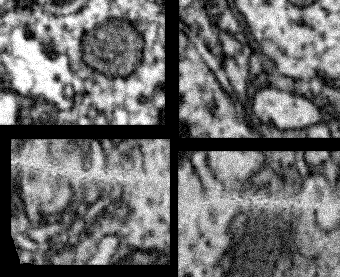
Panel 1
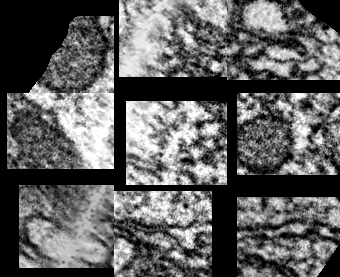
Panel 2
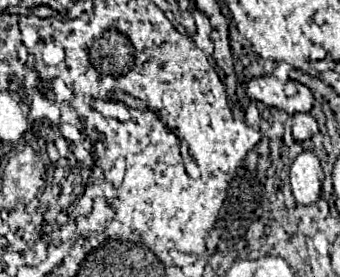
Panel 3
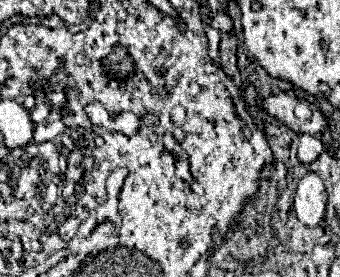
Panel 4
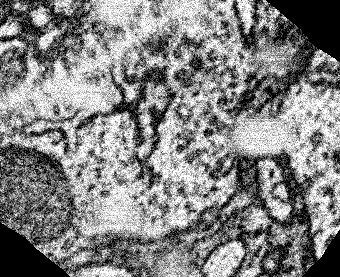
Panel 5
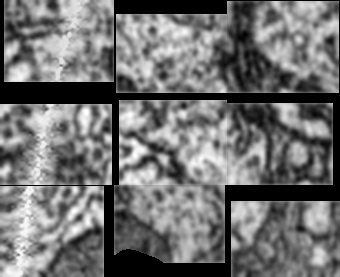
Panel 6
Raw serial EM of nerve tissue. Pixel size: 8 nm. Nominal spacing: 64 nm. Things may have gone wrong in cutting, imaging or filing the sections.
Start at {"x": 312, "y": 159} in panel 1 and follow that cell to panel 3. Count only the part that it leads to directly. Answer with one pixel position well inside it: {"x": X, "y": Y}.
{"x": 304, "y": 127}

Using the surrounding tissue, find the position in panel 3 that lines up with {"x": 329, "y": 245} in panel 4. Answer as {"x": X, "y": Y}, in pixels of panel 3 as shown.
{"x": 328, "y": 224}

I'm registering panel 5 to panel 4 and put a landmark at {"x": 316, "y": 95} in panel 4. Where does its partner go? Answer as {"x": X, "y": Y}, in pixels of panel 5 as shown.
{"x": 298, "y": 185}

